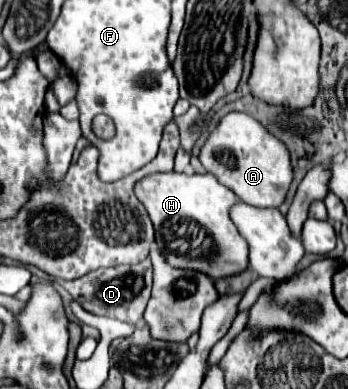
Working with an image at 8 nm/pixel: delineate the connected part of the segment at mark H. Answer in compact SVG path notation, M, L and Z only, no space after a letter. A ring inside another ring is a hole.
M163 172L163 174L151 174L135 184L137 198L145 204L153 226L155 226L155 242L157 248L161 248L161 254L165 260L175 268L195 270L201 274L207 274L213 282L225 276L237 276L247 270L249 266L249 248L235 224L231 222L231 208L239 202L239 198L223 184L217 182L217 178L209 172L205 174L177 174L177 172Z

